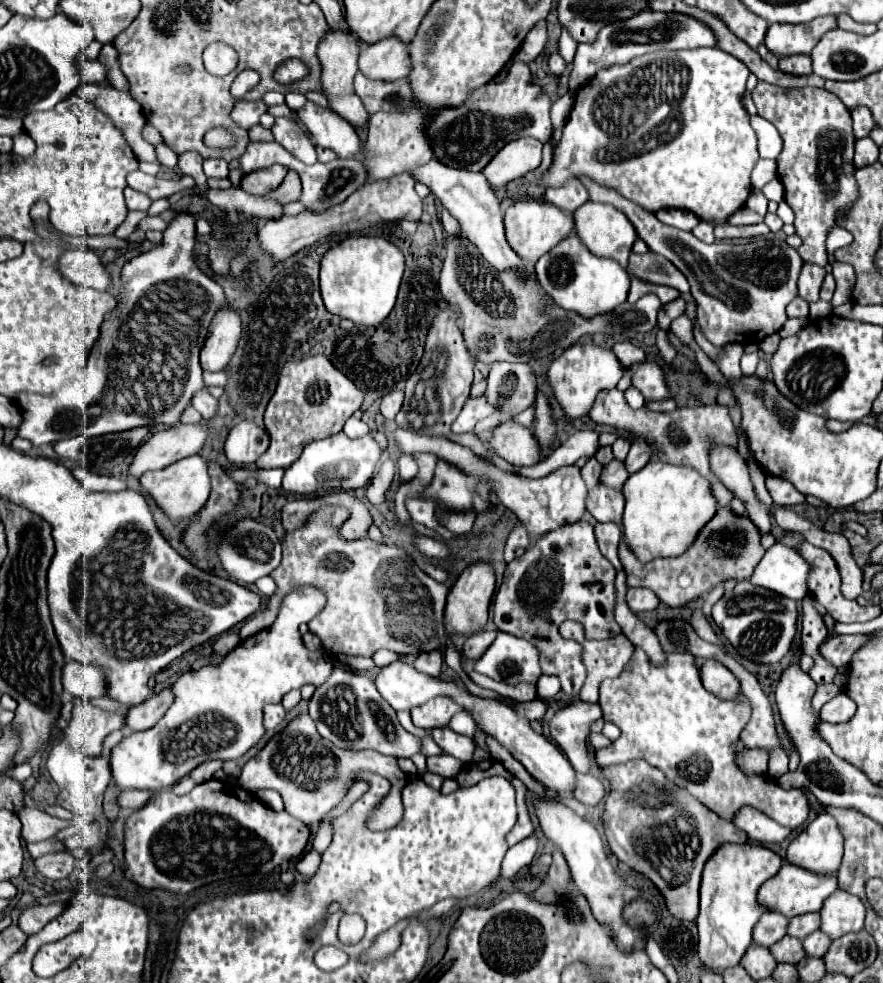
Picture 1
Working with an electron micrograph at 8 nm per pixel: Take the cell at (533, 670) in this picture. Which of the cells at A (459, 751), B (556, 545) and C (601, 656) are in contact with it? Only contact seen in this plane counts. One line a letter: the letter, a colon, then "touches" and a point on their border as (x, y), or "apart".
A: apart
B: touches (530, 643)
C: apart

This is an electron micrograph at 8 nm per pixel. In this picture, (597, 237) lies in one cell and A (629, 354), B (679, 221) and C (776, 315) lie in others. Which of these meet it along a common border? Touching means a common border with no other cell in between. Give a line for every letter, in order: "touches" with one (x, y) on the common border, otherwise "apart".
A: apart
B: apart
C: touches (620, 211)

